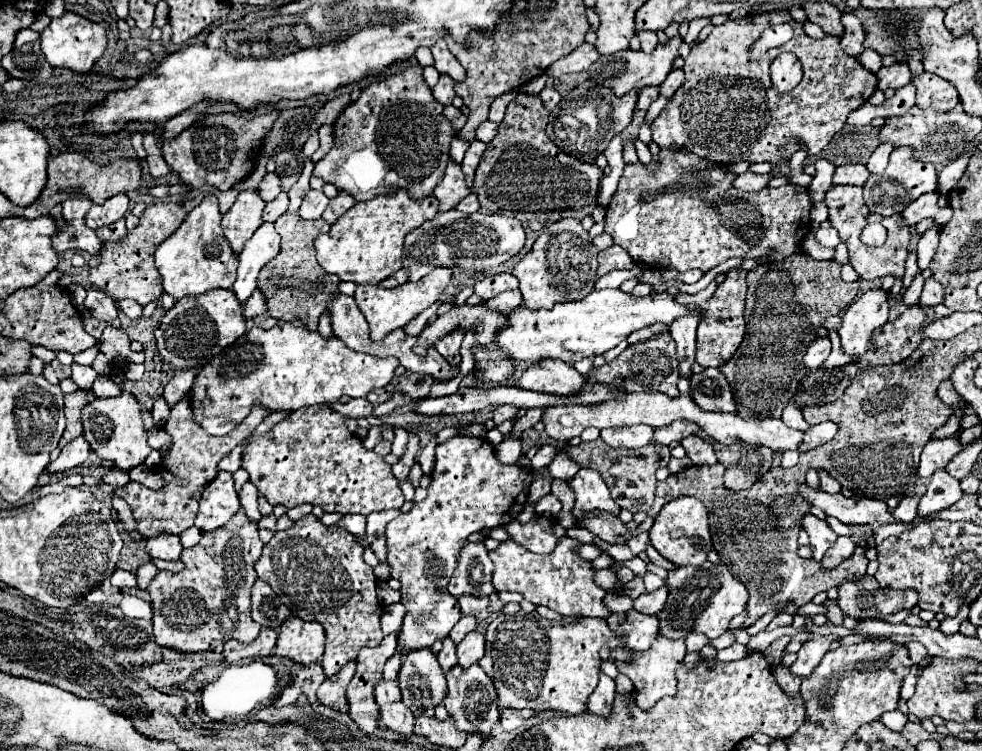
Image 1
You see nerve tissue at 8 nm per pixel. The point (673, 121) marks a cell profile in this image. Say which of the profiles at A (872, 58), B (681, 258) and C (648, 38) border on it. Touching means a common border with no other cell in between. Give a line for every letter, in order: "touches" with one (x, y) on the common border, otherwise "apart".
A: touches (865, 66)
B: touches (696, 154)
C: apart

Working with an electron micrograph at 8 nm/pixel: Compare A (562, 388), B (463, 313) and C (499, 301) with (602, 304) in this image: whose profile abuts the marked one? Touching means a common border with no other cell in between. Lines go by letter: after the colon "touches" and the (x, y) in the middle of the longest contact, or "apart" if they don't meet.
A: touches (555, 359)
B: touches (493, 332)
C: touches (513, 306)

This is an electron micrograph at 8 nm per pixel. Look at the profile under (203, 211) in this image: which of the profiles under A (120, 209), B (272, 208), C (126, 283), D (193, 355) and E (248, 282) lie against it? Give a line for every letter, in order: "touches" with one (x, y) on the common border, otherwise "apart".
A: apart
B: apart
C: touches (156, 249)
D: touches (204, 292)
E: touches (236, 271)

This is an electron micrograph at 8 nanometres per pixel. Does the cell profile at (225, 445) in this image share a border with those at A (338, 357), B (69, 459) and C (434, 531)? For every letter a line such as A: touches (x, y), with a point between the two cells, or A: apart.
A: touches (233, 428)
B: apart
C: apart

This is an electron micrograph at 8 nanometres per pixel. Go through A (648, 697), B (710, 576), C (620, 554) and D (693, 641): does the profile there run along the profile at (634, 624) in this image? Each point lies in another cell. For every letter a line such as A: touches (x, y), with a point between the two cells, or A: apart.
A: touches (648, 647)
B: touches (659, 624)
C: apart
D: apart

